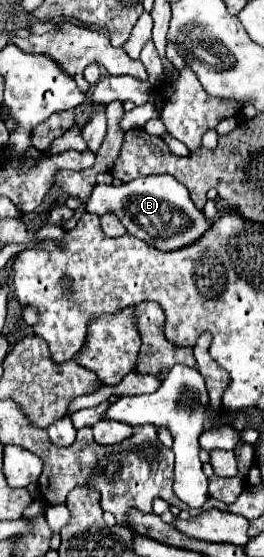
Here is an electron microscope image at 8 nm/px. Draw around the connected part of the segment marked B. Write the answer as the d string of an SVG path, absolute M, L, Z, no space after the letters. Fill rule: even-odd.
M145 176L145 178L137 178L121 186L97 184L89 200L85 202L85 212L95 214L95 216L115 214L131 236L163 252L189 246L191 242L195 242L209 230L207 218L191 202L187 188L171 176Z

